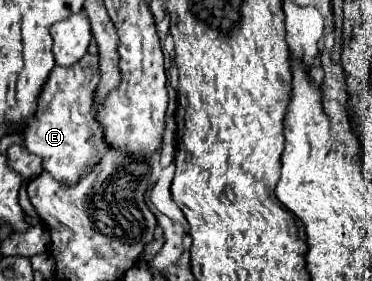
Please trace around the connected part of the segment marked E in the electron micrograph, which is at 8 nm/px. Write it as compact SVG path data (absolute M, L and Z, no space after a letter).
M98 55L82 57L72 69L54 67L38 99L38 111L24 131L26 149L42 159L42 169L66 187L76 185L108 153L104 131L94 119L94 93L100 81Z

